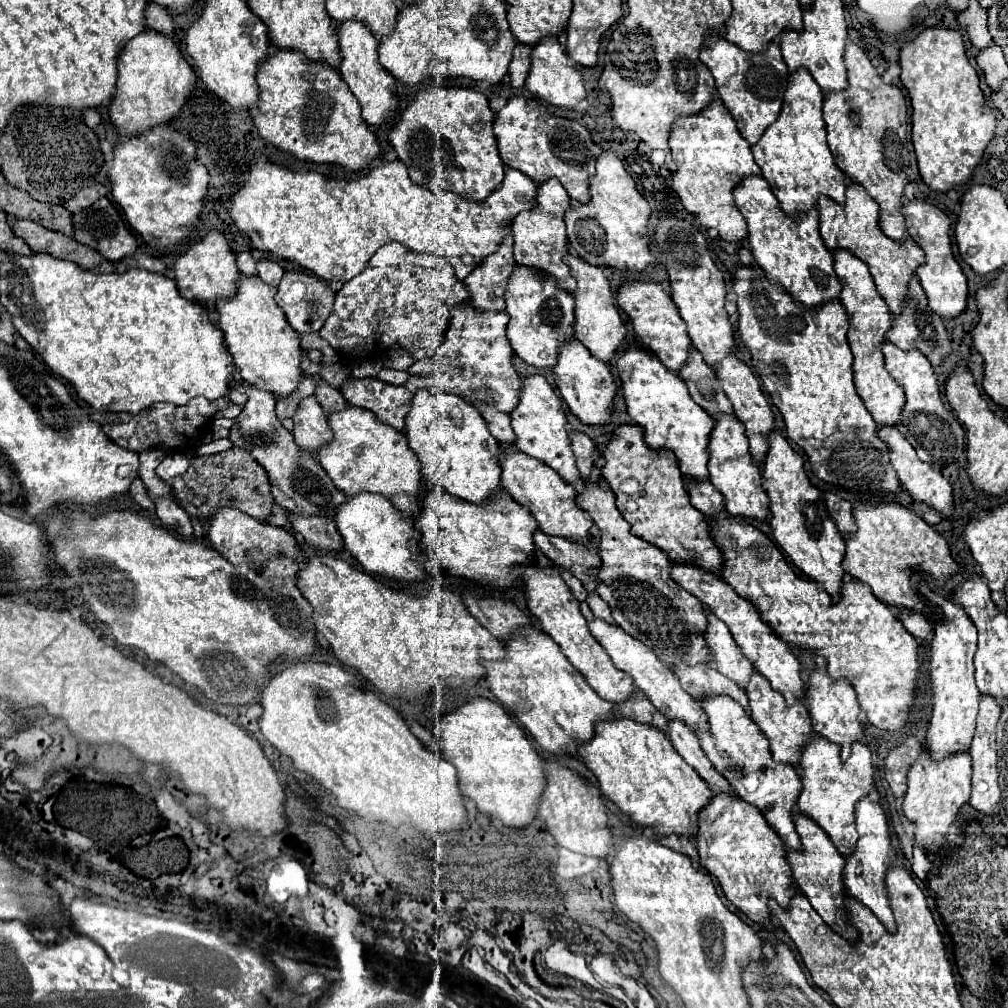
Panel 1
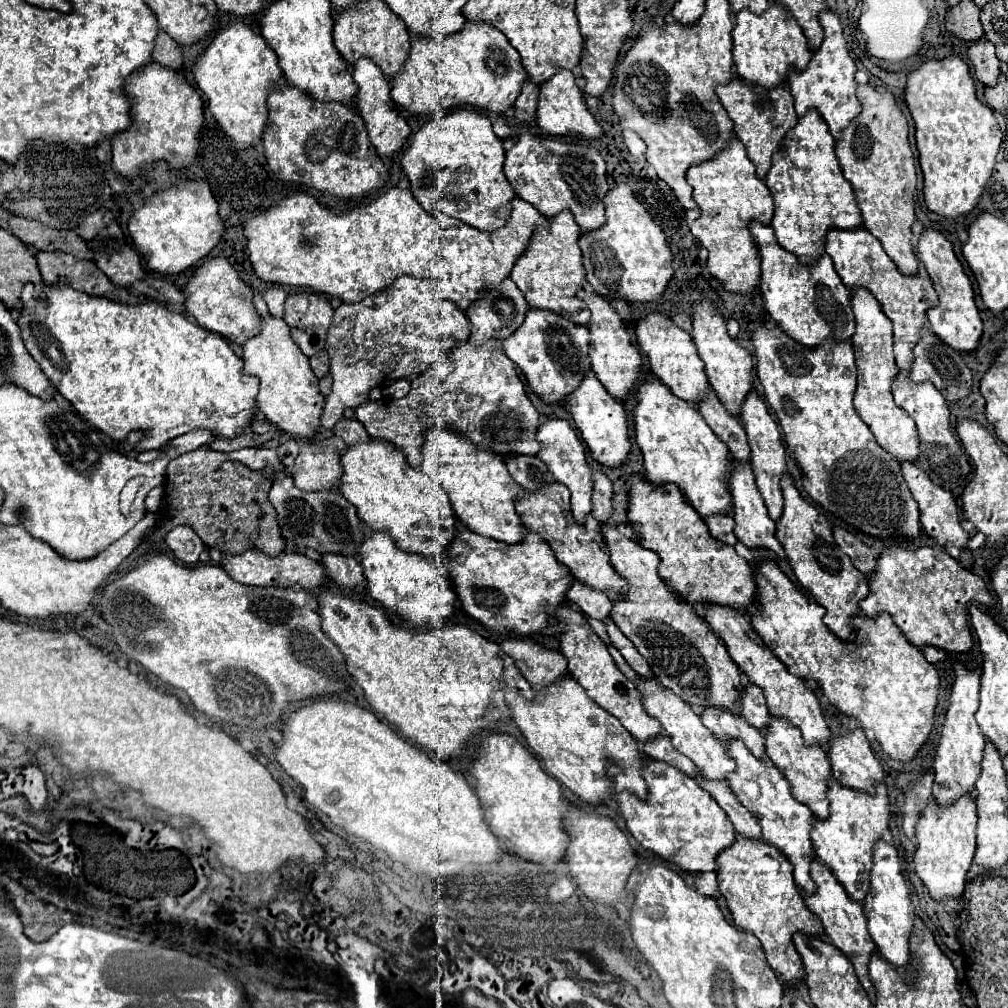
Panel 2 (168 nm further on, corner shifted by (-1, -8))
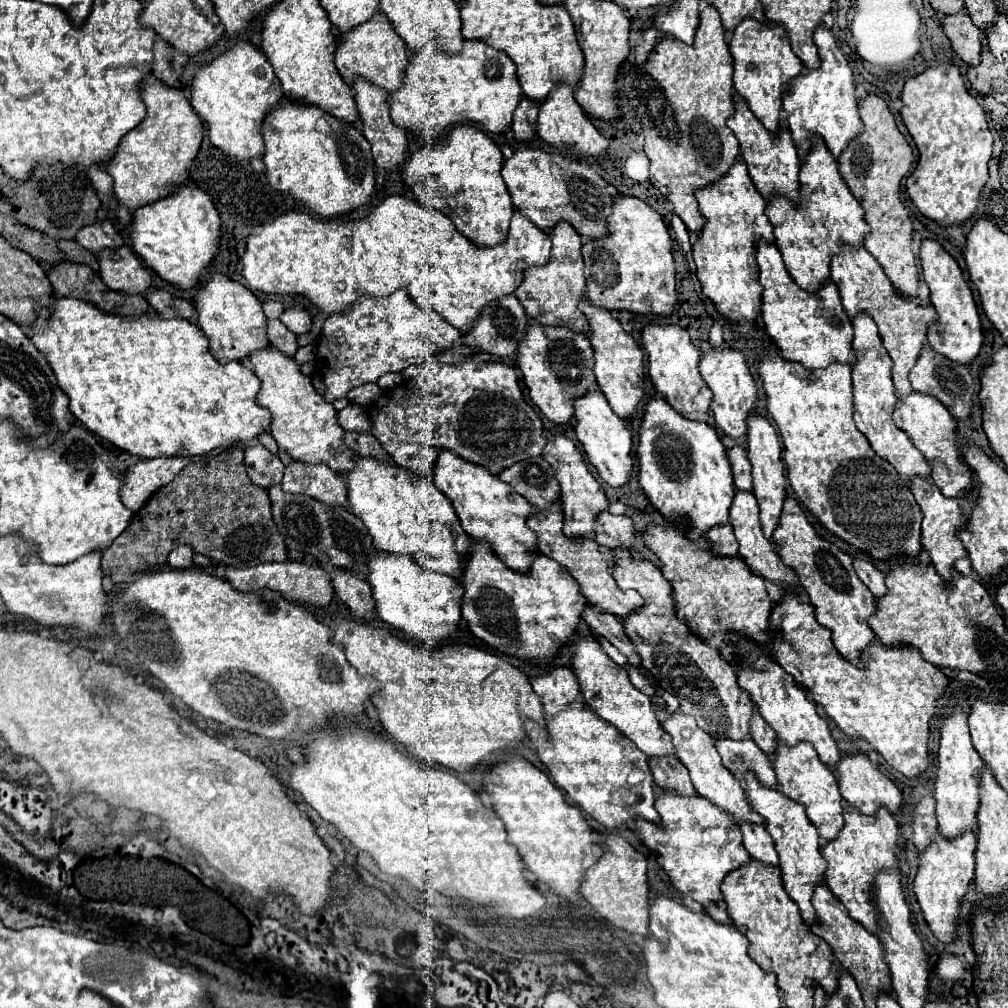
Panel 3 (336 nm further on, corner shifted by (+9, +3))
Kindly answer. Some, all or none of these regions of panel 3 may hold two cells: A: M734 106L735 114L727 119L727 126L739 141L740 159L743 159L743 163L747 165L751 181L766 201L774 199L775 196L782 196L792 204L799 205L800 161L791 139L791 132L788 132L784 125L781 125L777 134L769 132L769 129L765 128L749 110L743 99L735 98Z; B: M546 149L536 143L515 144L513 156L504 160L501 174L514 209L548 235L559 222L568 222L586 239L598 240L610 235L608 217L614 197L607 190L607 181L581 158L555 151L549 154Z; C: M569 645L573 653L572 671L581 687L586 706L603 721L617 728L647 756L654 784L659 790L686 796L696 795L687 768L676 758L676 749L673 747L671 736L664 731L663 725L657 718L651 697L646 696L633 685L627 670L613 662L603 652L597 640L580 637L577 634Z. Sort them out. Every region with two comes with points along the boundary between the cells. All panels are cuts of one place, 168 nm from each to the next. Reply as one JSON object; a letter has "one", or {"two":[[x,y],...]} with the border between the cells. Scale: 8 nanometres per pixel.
{"A":"one","B":"one","C":{"two":[[675,755],[662,755],[648,759]]}}

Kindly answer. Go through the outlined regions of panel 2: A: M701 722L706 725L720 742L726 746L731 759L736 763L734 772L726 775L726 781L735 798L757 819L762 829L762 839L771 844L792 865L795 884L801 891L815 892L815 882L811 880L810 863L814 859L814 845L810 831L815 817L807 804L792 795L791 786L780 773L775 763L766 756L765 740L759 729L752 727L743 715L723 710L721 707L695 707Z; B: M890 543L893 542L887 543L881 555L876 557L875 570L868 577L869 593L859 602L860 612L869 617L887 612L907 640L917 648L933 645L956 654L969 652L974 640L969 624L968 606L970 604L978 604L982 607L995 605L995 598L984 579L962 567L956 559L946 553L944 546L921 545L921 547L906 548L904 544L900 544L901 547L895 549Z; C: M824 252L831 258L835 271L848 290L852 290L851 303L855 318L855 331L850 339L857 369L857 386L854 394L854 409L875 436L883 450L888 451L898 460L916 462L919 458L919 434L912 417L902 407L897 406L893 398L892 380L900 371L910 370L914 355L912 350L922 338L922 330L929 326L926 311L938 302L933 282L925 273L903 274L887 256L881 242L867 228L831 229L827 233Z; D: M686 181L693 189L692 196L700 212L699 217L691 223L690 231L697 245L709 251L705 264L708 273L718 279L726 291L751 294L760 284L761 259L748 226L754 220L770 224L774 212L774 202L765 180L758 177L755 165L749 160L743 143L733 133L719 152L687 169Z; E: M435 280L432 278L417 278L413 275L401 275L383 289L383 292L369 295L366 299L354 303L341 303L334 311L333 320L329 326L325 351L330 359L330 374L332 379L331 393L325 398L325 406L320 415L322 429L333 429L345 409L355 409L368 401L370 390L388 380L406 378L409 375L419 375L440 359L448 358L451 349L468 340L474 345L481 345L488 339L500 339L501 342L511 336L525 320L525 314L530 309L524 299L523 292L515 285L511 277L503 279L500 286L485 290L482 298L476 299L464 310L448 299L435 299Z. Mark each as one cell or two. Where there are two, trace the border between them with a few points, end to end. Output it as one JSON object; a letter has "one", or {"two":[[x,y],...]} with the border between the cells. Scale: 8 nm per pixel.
{"A":{"two":[[726,746],[726,741],[730,737],[737,738],[746,745],[752,754],[766,757]]},"B":"one","C":{"two":[[852,291],[864,286],[890,321],[893,358],[900,370]]},"D":"one","E":{"two":[[466,310],[466,316],[471,325],[468,339]]}}

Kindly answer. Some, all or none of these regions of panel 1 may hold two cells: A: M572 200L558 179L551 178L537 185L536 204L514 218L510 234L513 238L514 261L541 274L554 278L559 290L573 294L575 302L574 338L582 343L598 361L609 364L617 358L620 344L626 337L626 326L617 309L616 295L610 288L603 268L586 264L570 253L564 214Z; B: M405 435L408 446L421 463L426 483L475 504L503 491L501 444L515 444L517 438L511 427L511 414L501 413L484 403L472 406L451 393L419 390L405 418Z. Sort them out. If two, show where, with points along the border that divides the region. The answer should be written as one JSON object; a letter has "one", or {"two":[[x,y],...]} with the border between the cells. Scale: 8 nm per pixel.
{"A":{"two":[[569,253],[564,257],[564,261],[576,283],[576,289],[573,293]]},"B":{"two":[[475,406],[487,424],[489,432],[501,443]]}}

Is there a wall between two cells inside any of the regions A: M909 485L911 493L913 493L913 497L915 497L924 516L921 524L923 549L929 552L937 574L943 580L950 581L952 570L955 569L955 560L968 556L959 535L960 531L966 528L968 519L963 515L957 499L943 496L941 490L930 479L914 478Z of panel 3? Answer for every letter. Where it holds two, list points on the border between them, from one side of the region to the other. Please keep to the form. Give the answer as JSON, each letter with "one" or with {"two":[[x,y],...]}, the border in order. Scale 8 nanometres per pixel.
{"A":"one"}

